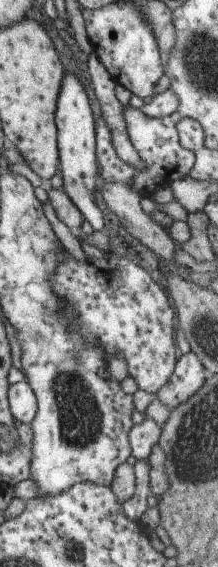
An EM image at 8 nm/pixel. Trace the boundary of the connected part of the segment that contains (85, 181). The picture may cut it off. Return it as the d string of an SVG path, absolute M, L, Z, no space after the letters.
M66 73L63 76L56 105L55 121L59 148L59 168L63 176L65 191L76 208L84 215L85 220L93 226L93 230L104 232L102 212L100 212L100 208L93 197L93 193L98 192L96 190L98 166L96 166L94 118L86 90L74 74Z

